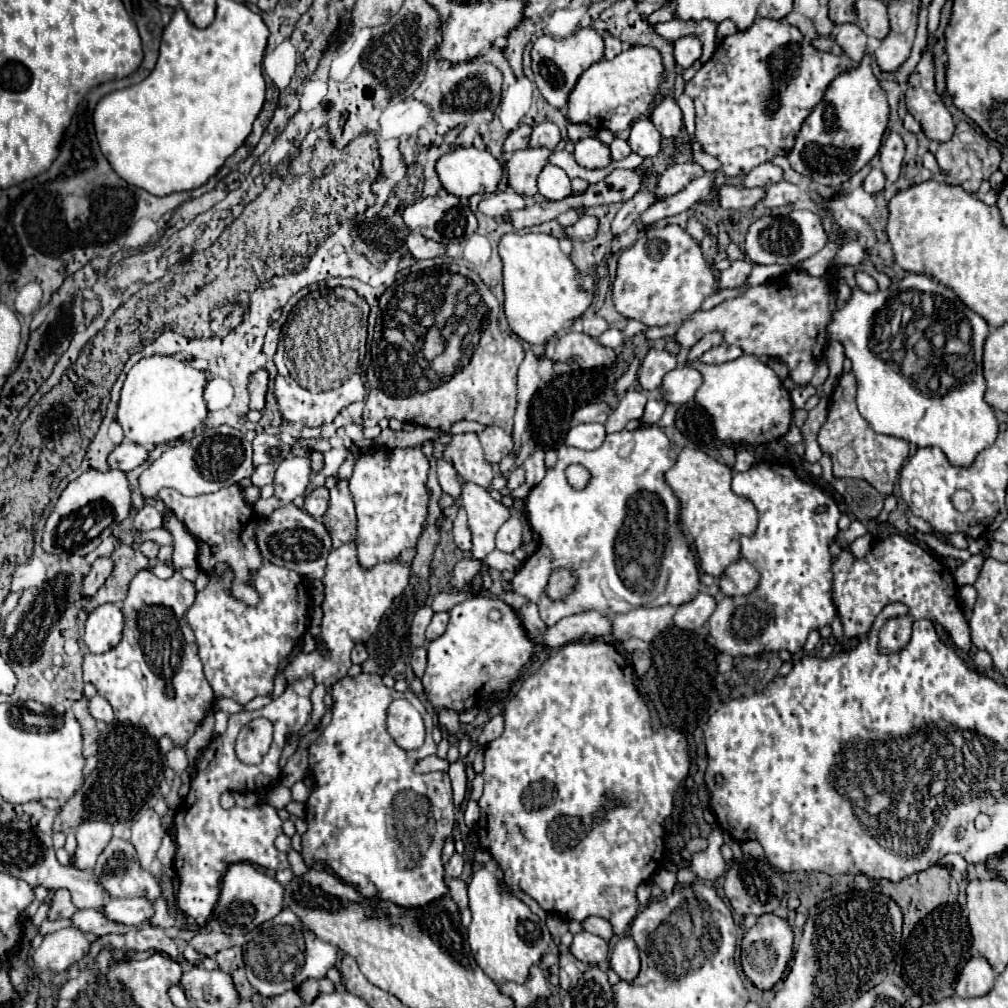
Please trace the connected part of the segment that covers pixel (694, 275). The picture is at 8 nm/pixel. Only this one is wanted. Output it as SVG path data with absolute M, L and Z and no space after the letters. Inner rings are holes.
M666 225L660 229L644 229L640 239L620 255L616 281L612 285L612 301L618 313L642 321L648 327L680 327L714 291L716 275L704 261L700 247L684 229Z

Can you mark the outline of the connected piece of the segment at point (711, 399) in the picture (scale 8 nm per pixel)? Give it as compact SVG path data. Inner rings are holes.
M742 355L736 361L706 365L702 361L694 361L702 377L704 385L696 393L696 403L700 403L714 421L714 429L720 441L728 445L766 445L770 441L782 439L792 425L792 401L790 393L784 389L782 381L776 373L760 363L754 355Z

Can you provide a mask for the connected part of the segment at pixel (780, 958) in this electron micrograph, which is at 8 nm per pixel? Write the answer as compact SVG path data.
M766 913L758 917L756 925L746 931L742 945L740 945L740 963L744 969L744 975L754 983L756 989L760 991L770 991L776 987L776 983L782 979L788 961L792 959L792 945L794 945L794 935L788 925L788 921L776 917L774 913Z

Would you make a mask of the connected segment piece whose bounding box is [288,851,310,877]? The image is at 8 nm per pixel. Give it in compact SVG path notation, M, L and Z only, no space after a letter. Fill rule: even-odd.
M290 851L290 853L288 853L288 861L290 861L290 867L292 867L292 871L294 871L296 877L300 877L302 873L308 873L308 871L310 871L308 865L304 863L302 855L296 853L296 851Z

